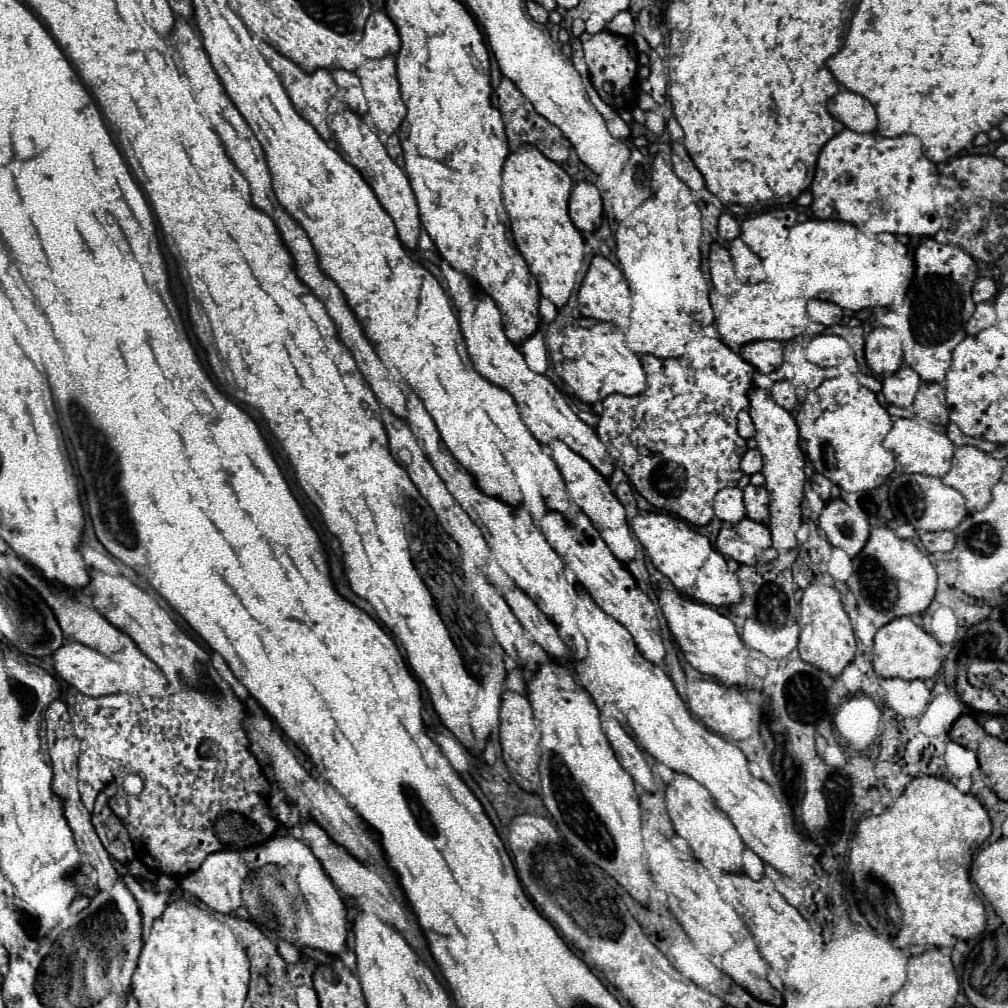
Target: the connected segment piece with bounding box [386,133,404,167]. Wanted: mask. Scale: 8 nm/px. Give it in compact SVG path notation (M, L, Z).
M394 133L394 135L390 135L390 141L388 141L388 145L386 145L386 149L388 149L388 153L390 153L390 157L402 167L404 165L404 157L402 157L402 147L400 147L400 139L398 139L398 135Z

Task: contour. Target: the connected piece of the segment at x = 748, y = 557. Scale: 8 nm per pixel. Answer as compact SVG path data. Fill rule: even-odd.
M724 527L716 539L716 545L722 555L732 557L738 563L746 563L746 565L758 563L758 551L746 541L742 541L742 537L736 533L734 527Z

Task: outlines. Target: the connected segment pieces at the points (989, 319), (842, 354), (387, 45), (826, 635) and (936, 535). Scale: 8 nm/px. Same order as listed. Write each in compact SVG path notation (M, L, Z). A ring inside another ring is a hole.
M984 301L984 303L978 303L978 305L976 305L976 311L974 311L974 315L970 317L970 321L968 321L968 325L966 325L966 331L972 335L972 333L978 333L978 331L982 331L982 329L992 327L994 323L996 323L996 311L994 311L992 303Z
M816 335L804 349L806 357L822 367L838 365L850 355L850 345L840 335Z
M374 11L366 23L360 49L368 59L382 59L384 55L396 55L400 51L400 35L386 11Z
M814 581L810 587L804 589L804 595L800 599L800 657L826 671L828 675L840 675L844 667L854 659L856 655L856 639L854 631L848 619L848 613L844 611L840 591L834 587L828 587L824 583Z
M928 531L928 533L920 533L920 539L930 553L936 553L936 551L948 553L956 543L956 537L952 531Z

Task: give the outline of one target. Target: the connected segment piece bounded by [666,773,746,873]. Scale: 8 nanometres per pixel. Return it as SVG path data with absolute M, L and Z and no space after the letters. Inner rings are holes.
M676 773L674 781L666 789L666 803L668 803L668 815L674 825L676 835L684 837L690 843L690 849L702 849L708 851L714 859L714 867L726 871L726 873L738 873L742 871L742 853L746 849L740 833L732 825L726 813L722 813L716 805L712 795L706 787L702 787L698 781L694 781L688 775Z

